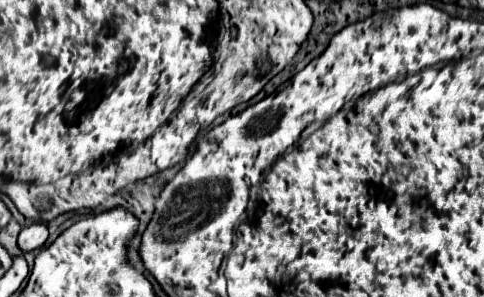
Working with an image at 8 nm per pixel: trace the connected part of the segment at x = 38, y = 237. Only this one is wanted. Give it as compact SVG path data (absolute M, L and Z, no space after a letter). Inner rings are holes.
M34 222L20 232L18 246L20 246L22 252L32 252L32 250L42 248L46 240L48 240L48 228L40 222Z

